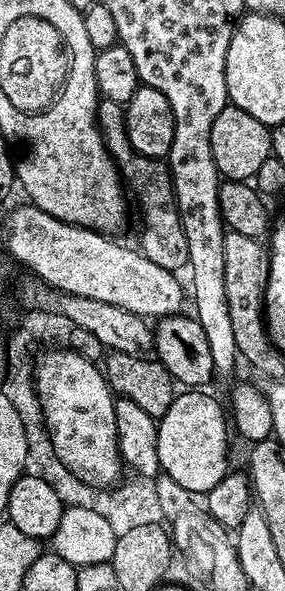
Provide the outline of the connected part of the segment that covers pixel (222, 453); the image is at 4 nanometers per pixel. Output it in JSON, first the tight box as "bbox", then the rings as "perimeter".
{"bbox":[158,390,230,494],"perimeter":[[[184,390],[177,395],[176,401],[170,406],[170,410],[166,410],[166,414],[158,422],[158,458],[160,459],[160,472],[169,476],[178,486],[185,487],[186,490],[194,491],[197,494],[206,494],[214,486],[218,486],[218,482],[222,482],[222,478],[227,476],[230,471],[228,465],[228,428],[230,432],[230,424],[226,419],[226,408],[219,404],[212,396],[207,396],[204,390]]]}

